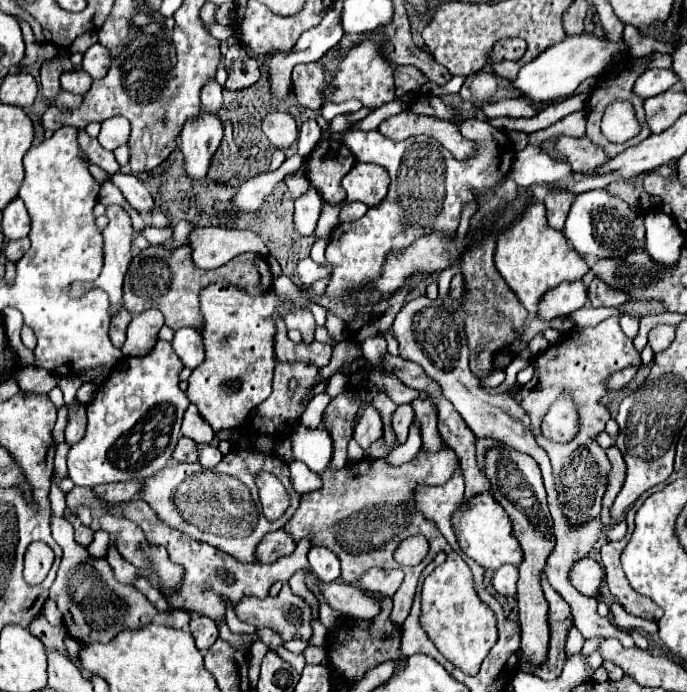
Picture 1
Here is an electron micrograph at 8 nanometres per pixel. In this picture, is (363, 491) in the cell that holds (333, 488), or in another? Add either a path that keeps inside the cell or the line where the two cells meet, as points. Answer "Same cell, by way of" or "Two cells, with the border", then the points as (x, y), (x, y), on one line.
Same cell, by way of (347, 499)

